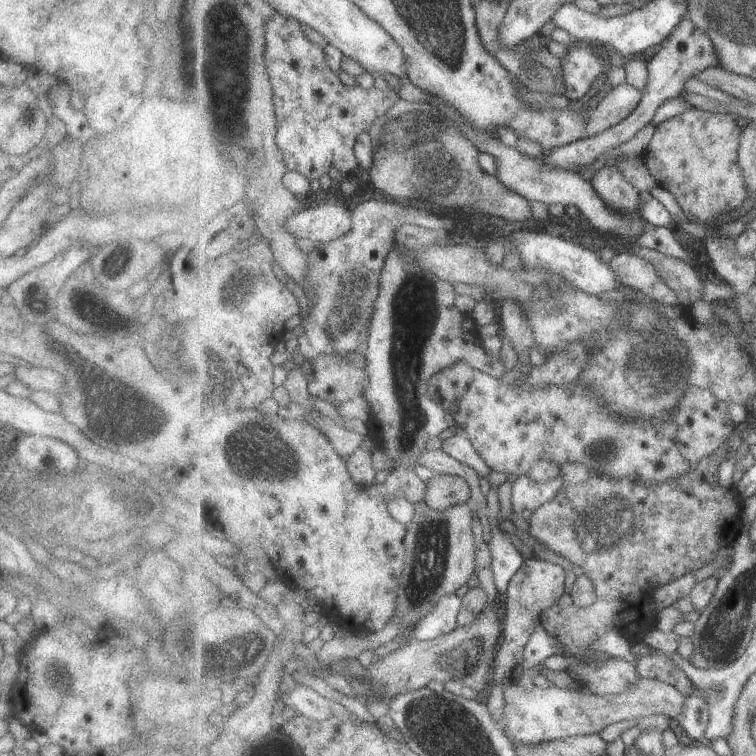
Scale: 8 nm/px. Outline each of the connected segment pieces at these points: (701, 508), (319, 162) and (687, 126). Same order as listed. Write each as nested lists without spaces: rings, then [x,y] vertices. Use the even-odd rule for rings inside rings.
[[[728,440],[728,442],[726,442],[722,448],[716,450],[712,456],[704,458],[696,470],[692,470],[690,474],[686,474],[686,476],[680,478],[680,480],[668,480],[668,482],[664,482],[664,484],[646,484],[644,480],[630,480],[630,478],[616,480],[616,476],[602,476],[595,474],[583,483],[576,486],[570,485],[569,487],[562,489],[556,496],[554,496],[554,498],[552,498],[552,500],[550,500],[550,502],[547,502],[542,508],[538,509],[538,512],[535,512],[534,518],[528,520],[528,523],[530,524],[528,534],[533,537],[533,539],[539,540],[545,544],[549,550],[553,550],[567,560],[569,559],[574,564],[581,566],[586,574],[592,577],[594,584],[597,586],[599,599],[598,602],[596,602],[596,606],[592,605],[592,608],[576,608],[576,606],[572,605],[570,607],[562,608],[560,605],[556,604],[541,614],[541,622],[547,631],[550,634],[559,637],[561,642],[566,645],[564,654],[578,657],[578,663],[583,661],[588,662],[588,664],[594,664],[594,662],[598,661],[598,664],[604,664],[604,660],[599,659],[599,652],[595,652],[590,646],[594,646],[600,638],[604,638],[606,634],[610,634],[610,632],[614,630],[614,620],[612,620],[612,618],[618,616],[618,614],[622,614],[622,610],[624,610],[622,604],[626,604],[626,602],[630,604],[632,598],[634,598],[634,600],[636,600],[636,598],[642,598],[642,596],[646,596],[646,592],[654,593],[656,590],[660,590],[662,584],[665,586],[666,584],[669,584],[670,581],[678,580],[680,576],[686,576],[688,572],[695,572],[696,570],[700,570],[700,568],[704,568],[706,564],[710,564],[712,560],[716,560],[718,550],[722,550],[722,546],[725,546],[724,542],[728,542],[728,545],[732,544],[732,538],[724,538],[724,528],[722,528],[722,526],[724,526],[724,524],[722,524],[722,522],[724,522],[724,516],[722,516],[722,514],[724,514],[724,500],[728,502],[728,498],[736,498],[738,494],[732,492],[730,486],[724,487],[721,485],[718,480],[720,469],[728,458],[730,458],[732,450],[734,450],[734,446],[730,446],[730,440]]]
[[[280,10],[266,22],[266,36],[268,74],[272,78],[274,105],[280,118],[277,140],[284,150],[289,170],[295,170],[314,182],[336,166],[347,178],[349,173],[360,168],[354,150],[358,134],[371,132],[376,120],[396,108],[406,99],[405,94],[393,87],[378,90],[344,84],[340,73],[328,65],[324,48],[308,40],[305,25],[282,15]]]
[[[695,107],[690,110],[686,110],[686,112],[676,115],[675,117],[668,119],[667,121],[664,121],[657,128],[657,131],[655,132],[655,135],[653,136],[653,139],[651,140],[648,148],[646,149],[646,151],[644,151],[644,158],[646,164],[648,164],[648,168],[650,168],[652,174],[658,179],[659,184],[663,188],[667,189],[675,197],[675,200],[684,210],[687,217],[697,223],[705,224],[707,228],[710,228],[713,231],[718,230],[724,224],[728,224],[723,223],[719,225],[718,217],[720,215],[727,214],[731,211],[740,209],[745,204],[746,198],[748,198],[748,180],[744,178],[744,168],[740,166],[740,164],[742,164],[742,162],[740,162],[740,149],[744,131],[744,124],[742,124],[739,117],[735,114],[714,113],[706,110],[701,110]]]

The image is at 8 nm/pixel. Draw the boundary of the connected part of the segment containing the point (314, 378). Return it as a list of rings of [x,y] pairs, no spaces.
[[[322,354],[316,360],[306,361],[302,365],[302,370],[308,380],[310,393],[314,397],[316,396],[320,400],[341,409],[341,411],[348,402],[353,403],[359,396],[367,397],[368,390],[372,386],[368,366],[358,364],[356,359],[349,356],[338,358],[338,356]]]

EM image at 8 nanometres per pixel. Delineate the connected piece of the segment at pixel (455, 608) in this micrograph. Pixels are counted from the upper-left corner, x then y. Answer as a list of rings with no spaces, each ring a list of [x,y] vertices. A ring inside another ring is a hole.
[[[458,594],[446,596],[412,632],[415,640],[436,640],[458,628],[458,614],[464,604]]]

